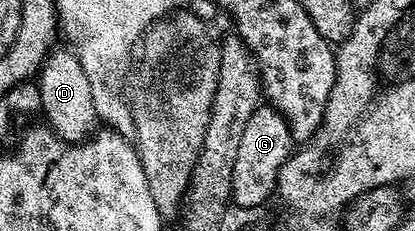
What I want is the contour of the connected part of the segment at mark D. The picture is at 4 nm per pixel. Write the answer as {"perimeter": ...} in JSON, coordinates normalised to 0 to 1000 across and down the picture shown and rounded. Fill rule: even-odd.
{"perimeter":[[[137,199],[106,242],[92,312],[92,364],[99,403],[94,476],[106,489],[113,545],[123,550],[145,602],[164,619],[200,619],[234,563],[236,489],[227,472],[227,420],[217,385],[217,351],[207,333],[207,299],[198,299],[193,251],[181,216],[161,199]]]}

